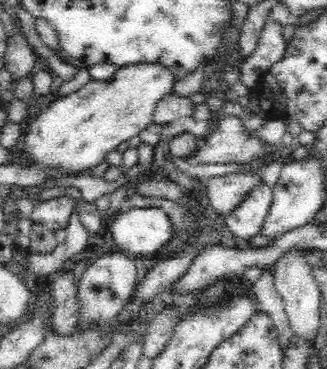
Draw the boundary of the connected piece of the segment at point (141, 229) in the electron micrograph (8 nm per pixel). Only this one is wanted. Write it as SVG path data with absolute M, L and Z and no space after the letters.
M129 207L105 224L114 243L131 256L155 255L175 233L168 214L156 207Z

